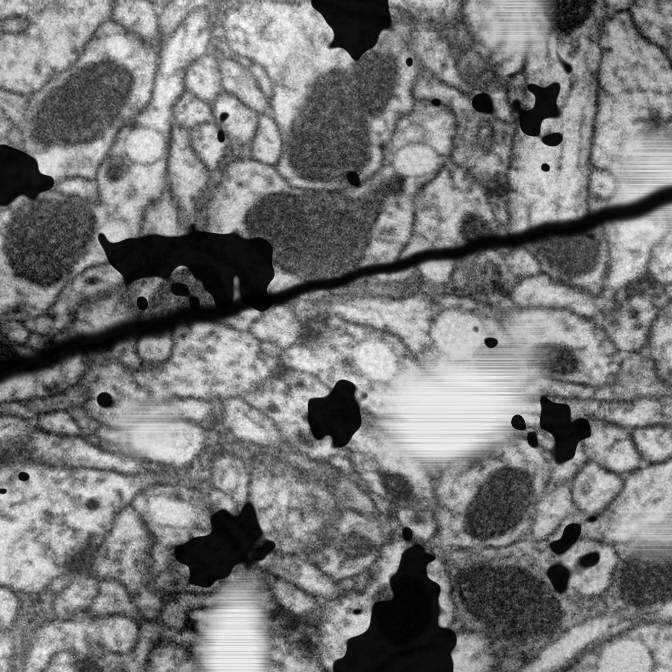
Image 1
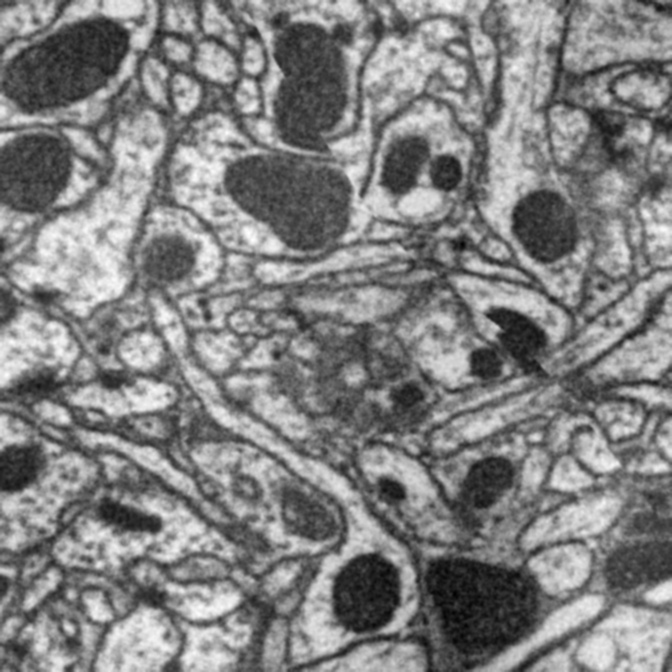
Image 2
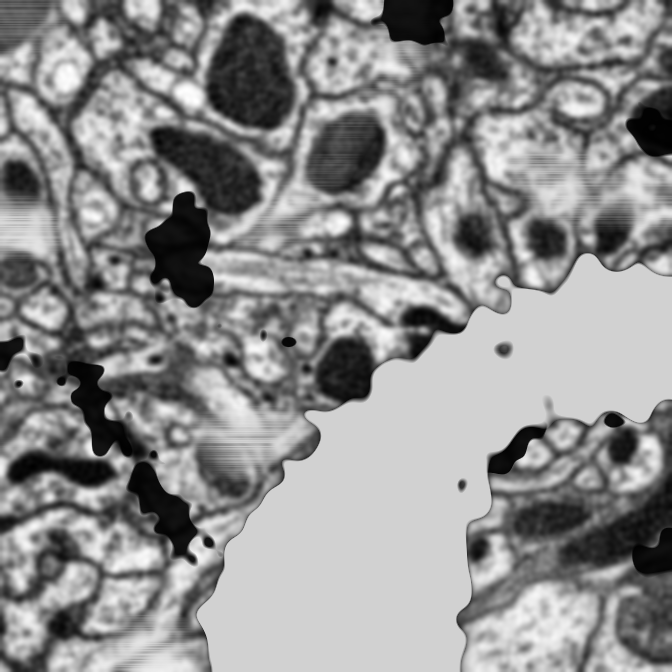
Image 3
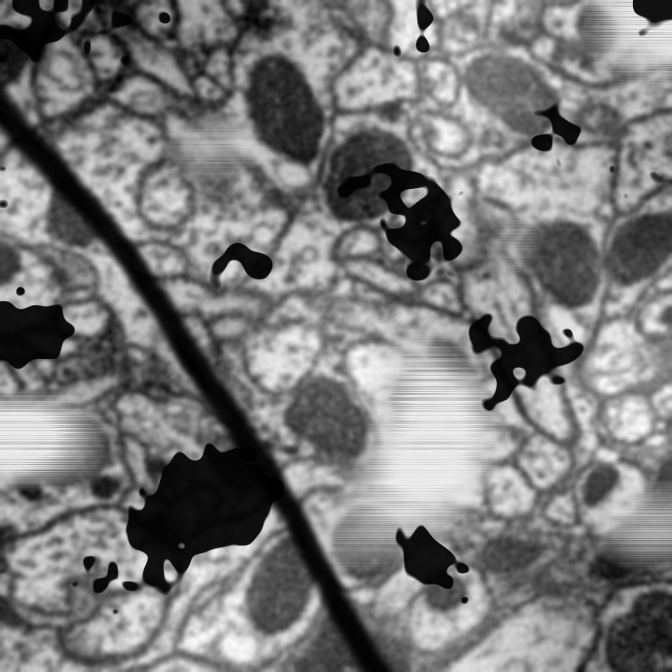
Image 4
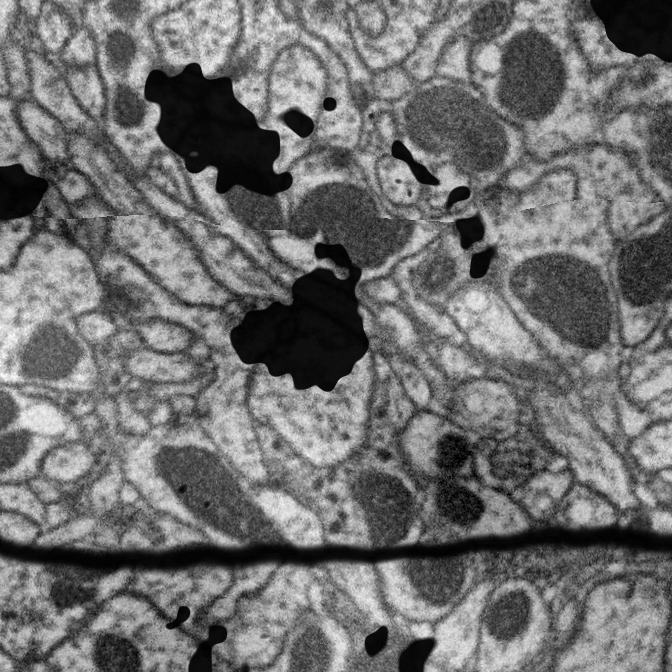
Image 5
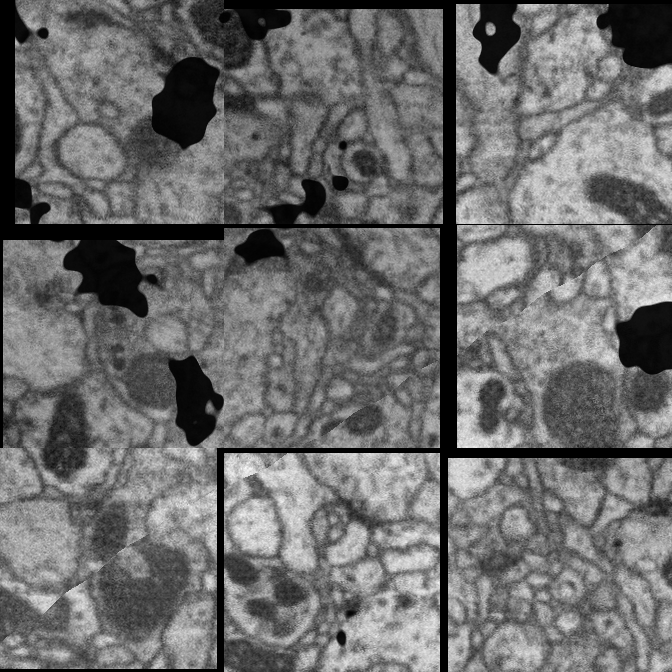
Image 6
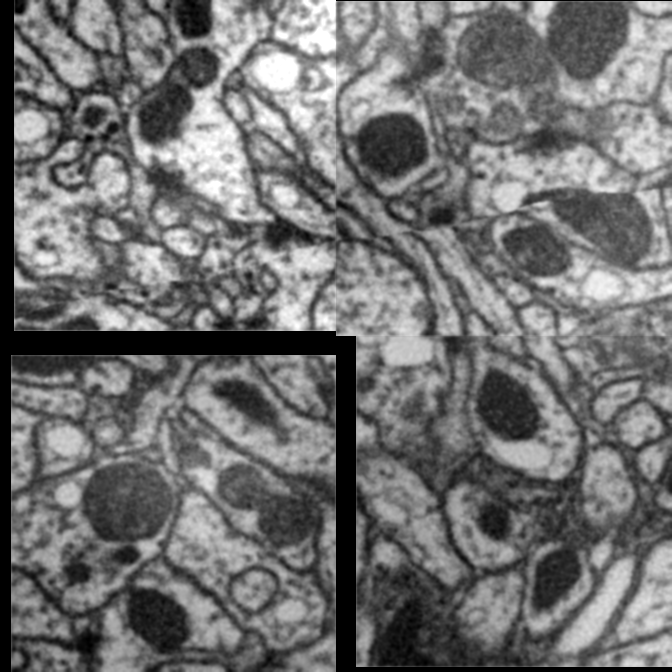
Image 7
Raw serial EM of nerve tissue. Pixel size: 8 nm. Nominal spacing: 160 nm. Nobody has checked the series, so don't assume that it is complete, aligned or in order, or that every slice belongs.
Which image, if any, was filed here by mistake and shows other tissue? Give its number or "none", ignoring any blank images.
6

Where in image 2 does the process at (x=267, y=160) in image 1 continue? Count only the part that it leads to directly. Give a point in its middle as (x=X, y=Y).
(x=246, y=99)

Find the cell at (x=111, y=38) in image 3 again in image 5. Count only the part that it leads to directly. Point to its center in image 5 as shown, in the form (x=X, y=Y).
(x=41, y=128)

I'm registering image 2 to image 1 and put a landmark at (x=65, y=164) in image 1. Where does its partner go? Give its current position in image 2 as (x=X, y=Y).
(x=51, y=112)

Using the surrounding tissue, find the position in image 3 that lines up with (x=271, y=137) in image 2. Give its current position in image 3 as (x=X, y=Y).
(x=197, y=101)

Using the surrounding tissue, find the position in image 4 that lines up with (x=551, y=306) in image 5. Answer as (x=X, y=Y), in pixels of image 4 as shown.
(x=541, y=264)

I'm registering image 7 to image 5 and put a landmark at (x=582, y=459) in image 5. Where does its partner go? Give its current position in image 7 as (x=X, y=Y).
(x=644, y=372)

